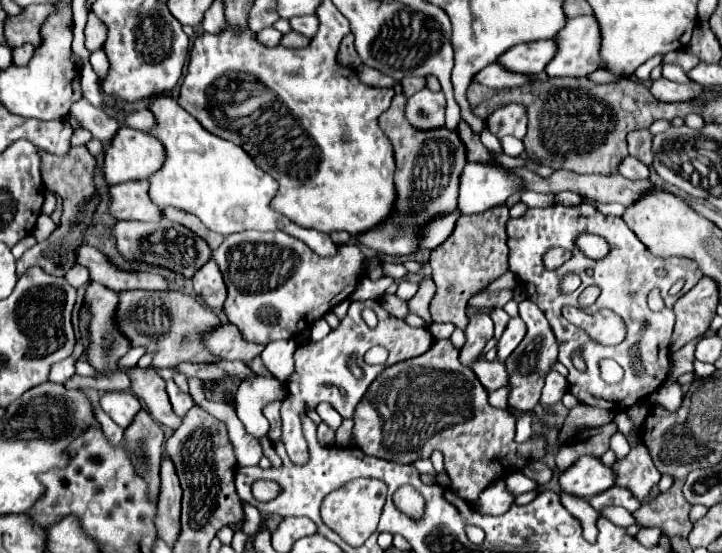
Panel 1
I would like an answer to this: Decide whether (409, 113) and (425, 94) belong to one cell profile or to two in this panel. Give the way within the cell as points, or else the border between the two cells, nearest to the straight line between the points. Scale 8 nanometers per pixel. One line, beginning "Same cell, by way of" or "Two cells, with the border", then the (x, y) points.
Same cell, by way of (413, 102)

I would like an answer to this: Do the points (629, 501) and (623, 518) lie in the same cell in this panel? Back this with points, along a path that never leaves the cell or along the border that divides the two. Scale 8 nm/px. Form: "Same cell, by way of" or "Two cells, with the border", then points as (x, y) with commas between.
Two cells, with the border (600, 514), (604, 507), (612, 507), (612, 505), (614, 505), (614, 507), (624, 507), (624, 509), (627, 509), (630, 513), (632, 513)

